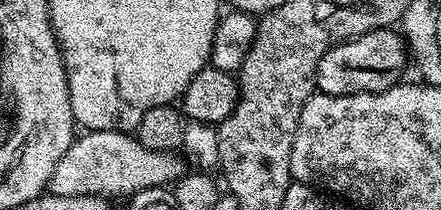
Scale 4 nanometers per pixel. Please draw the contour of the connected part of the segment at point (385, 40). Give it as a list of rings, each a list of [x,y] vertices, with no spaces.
[[[381,28],[360,34],[356,38],[350,38],[346,42],[339,42],[337,46],[331,46],[322,60],[318,60],[316,69],[316,90],[322,94],[366,94],[373,90],[386,90],[389,86],[397,85],[401,77],[400,69],[406,62],[406,43],[395,29]]]

